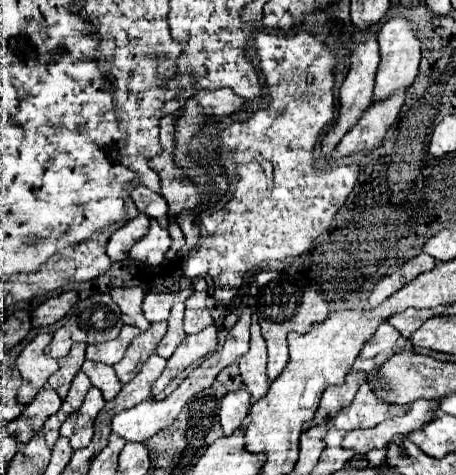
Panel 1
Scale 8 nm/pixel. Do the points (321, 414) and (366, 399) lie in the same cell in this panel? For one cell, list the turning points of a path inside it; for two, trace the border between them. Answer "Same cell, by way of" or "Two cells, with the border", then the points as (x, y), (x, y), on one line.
Two cells, with the border (332, 420), (333, 417), (336, 417), (345, 407), (348, 407), (354, 401), (357, 391), (361, 386), (362, 380)

